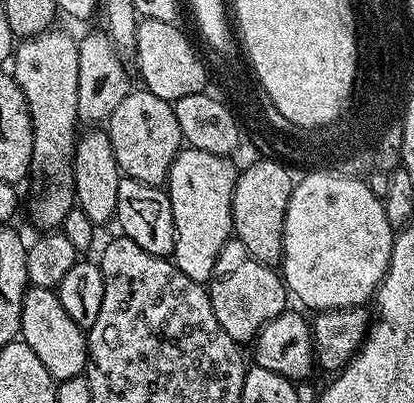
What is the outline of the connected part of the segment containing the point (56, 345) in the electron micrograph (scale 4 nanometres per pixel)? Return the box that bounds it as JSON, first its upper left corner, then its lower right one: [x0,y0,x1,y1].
[21,286,87,383]

